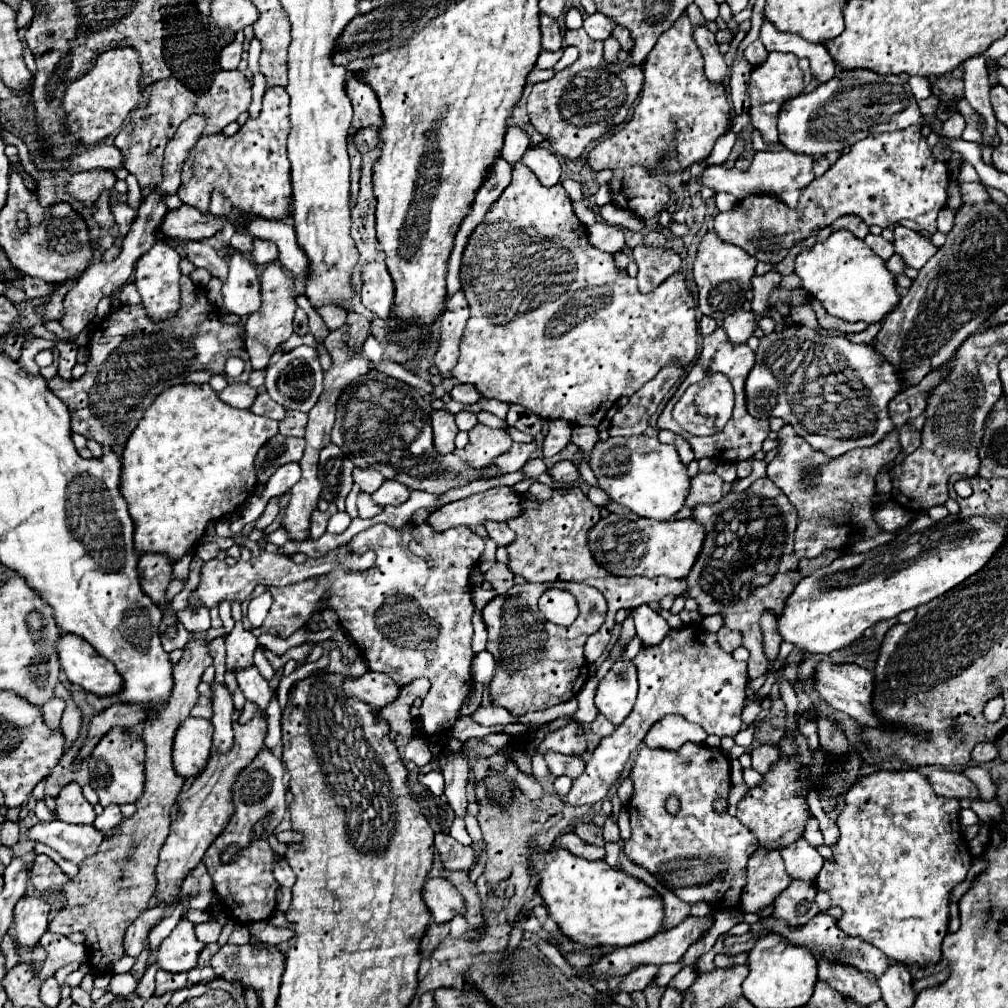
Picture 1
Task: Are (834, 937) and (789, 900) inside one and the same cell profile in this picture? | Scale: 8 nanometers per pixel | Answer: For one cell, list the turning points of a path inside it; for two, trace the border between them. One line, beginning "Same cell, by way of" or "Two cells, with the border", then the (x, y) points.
Two cells, with the border (770, 918), (782, 919), (792, 928), (799, 928), (820, 914)

